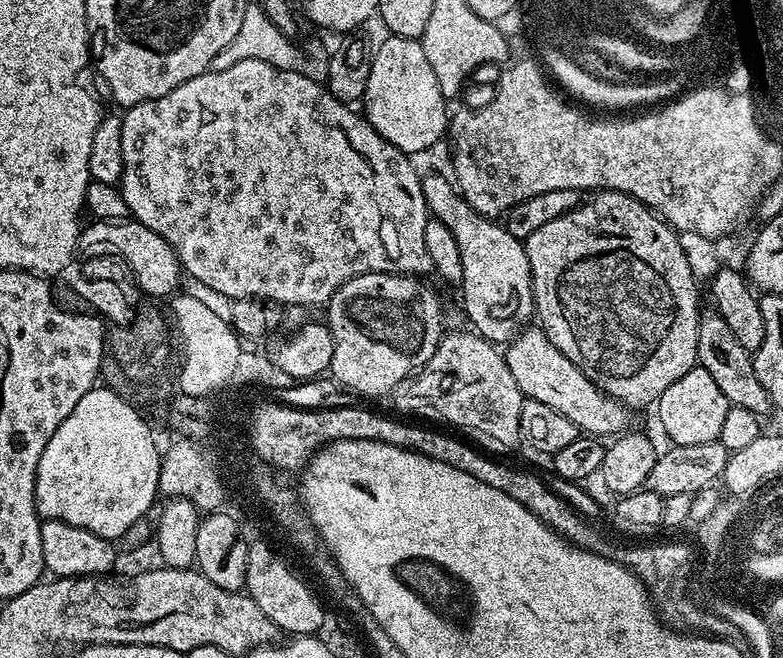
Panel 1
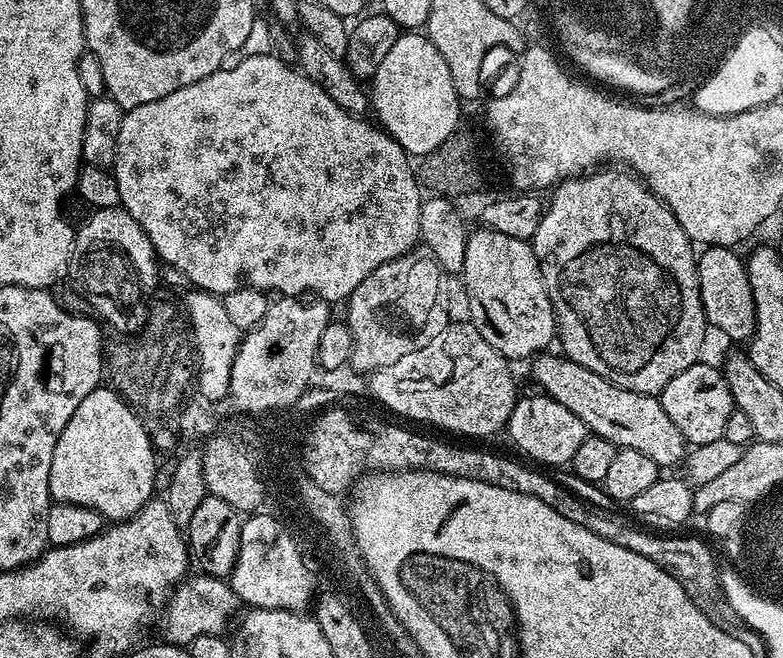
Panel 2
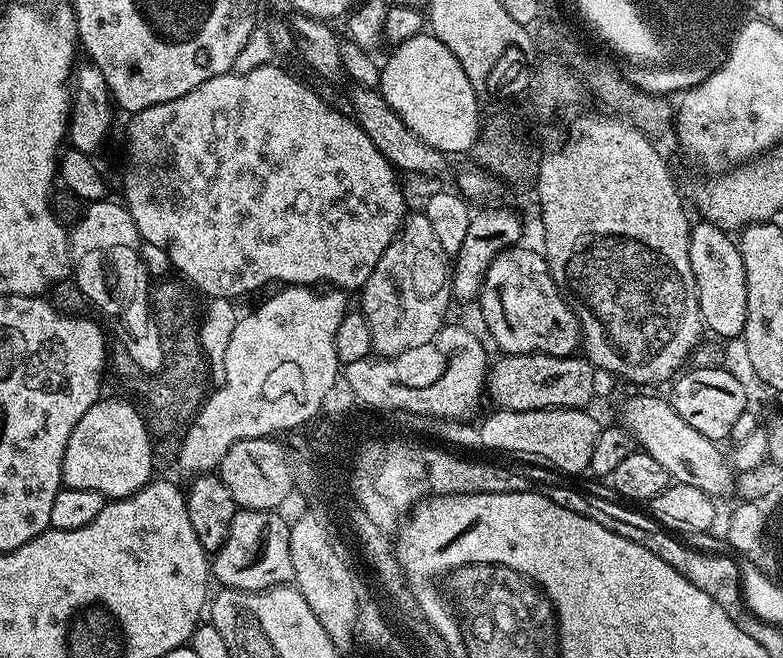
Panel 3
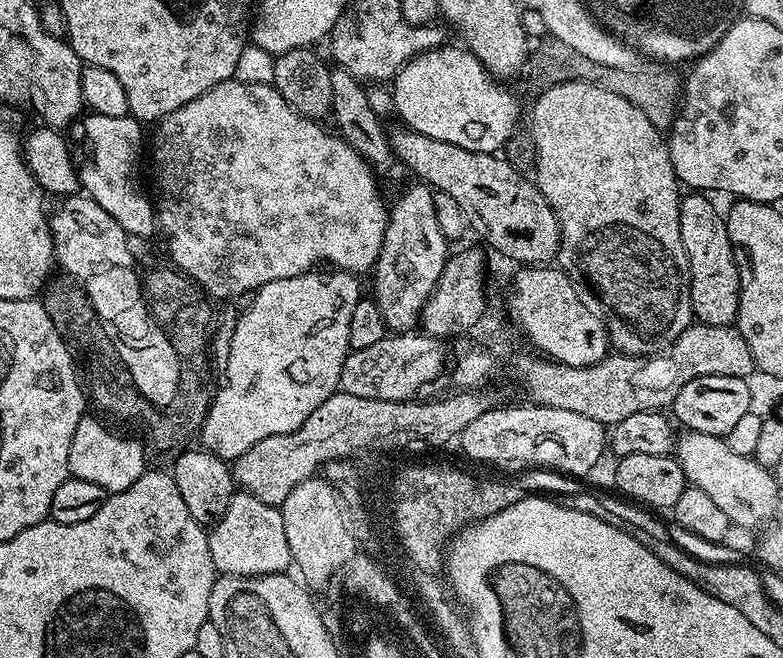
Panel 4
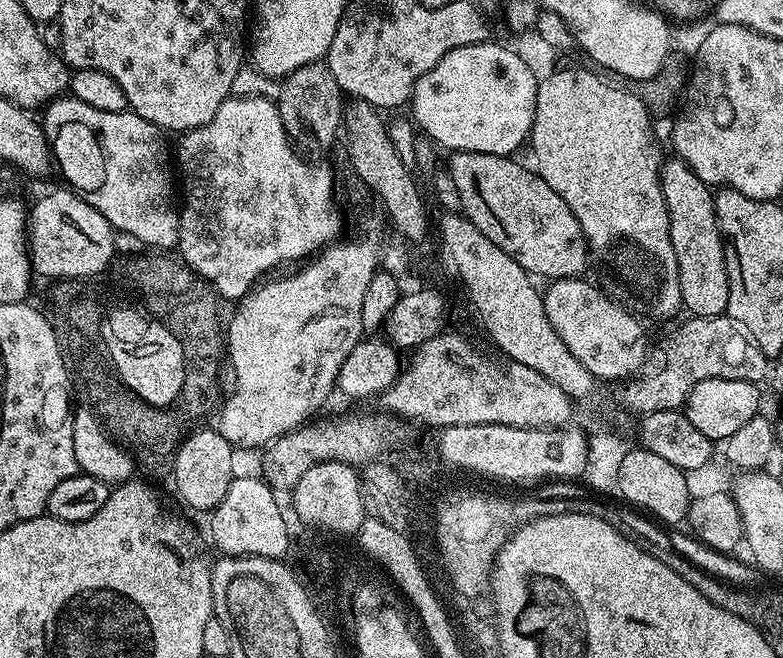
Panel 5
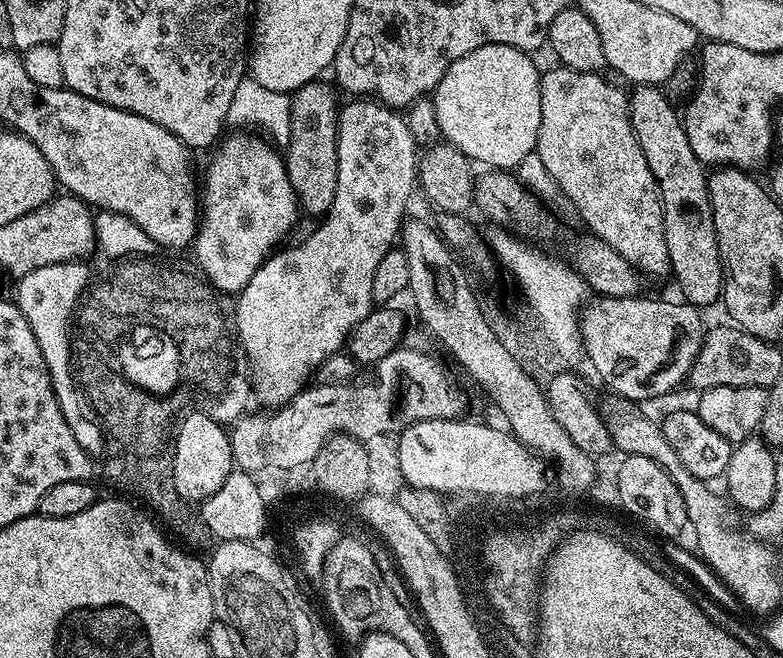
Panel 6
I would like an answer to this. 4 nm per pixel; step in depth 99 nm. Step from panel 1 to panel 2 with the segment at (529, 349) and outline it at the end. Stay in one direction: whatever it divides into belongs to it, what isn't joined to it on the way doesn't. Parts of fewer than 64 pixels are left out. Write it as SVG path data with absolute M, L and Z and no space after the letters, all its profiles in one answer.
M563 354L548 355L537 355L531 361L532 376L540 387L537 389L543 395L554 398L554 402L562 402L566 410L578 414L591 435L606 438L617 449L639 450L646 454L646 458L654 458L654 462L664 470L668 470L671 464L679 465L685 459L684 435L674 426L674 422L670 422L657 397L614 386L606 378L586 370L586 366L578 366L578 362L569 360Z

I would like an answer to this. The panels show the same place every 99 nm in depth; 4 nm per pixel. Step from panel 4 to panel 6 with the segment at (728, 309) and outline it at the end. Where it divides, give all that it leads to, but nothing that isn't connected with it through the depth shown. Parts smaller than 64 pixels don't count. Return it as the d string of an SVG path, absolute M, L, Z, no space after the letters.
M642 84L631 89L628 96L628 117L632 123L634 134L638 138L638 146L642 146L642 154L646 154L646 166L650 166L650 174L656 179L656 189L660 192L662 214L664 215L664 233L666 234L666 250L668 261L672 267L671 279L676 279L680 287L679 295L695 308L707 309L707 304L712 304L721 299L724 291L724 267L720 261L720 251L714 230L714 218L710 206L708 193L708 177L705 165L690 150L690 142L686 138L686 130L681 113L676 112L677 106L655 84Z

